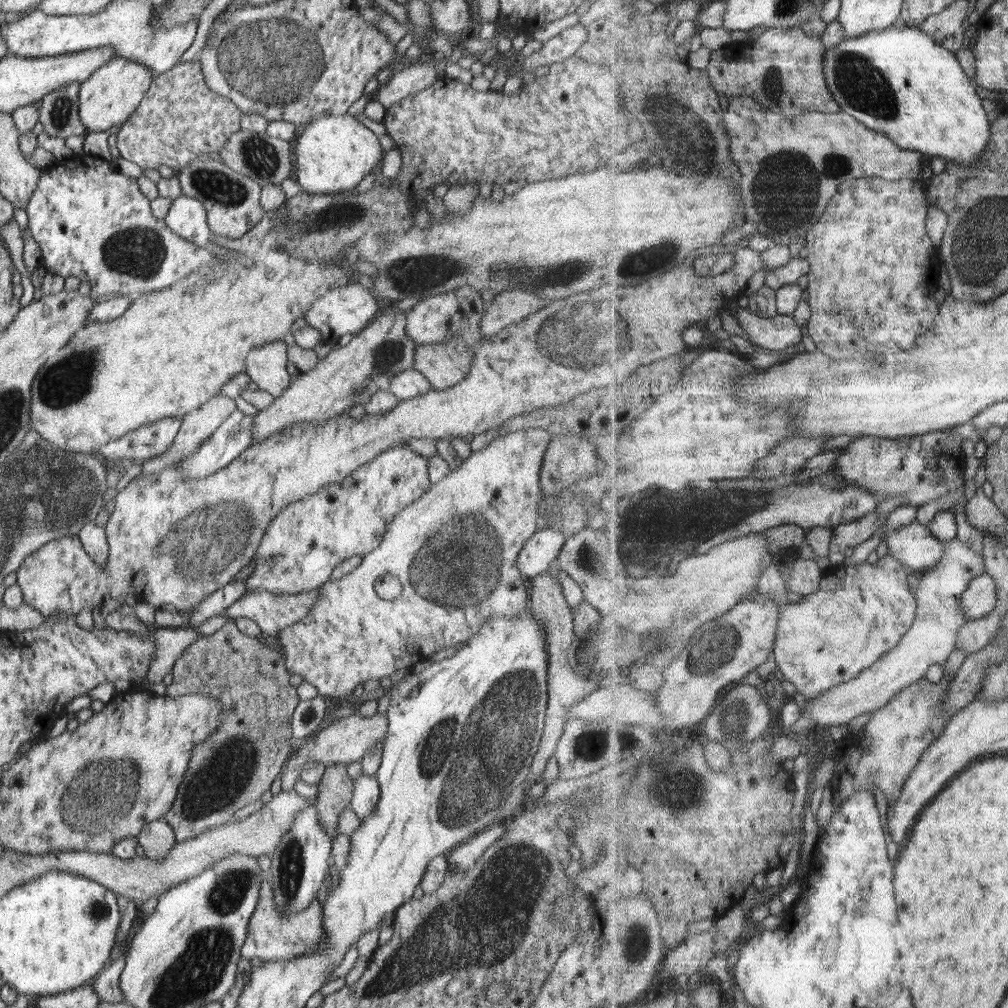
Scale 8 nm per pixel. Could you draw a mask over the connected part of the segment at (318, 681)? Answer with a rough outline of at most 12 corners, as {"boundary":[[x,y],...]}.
{"boundary":[[552,435],[473,451],[276,634],[325,699],[529,606]]}

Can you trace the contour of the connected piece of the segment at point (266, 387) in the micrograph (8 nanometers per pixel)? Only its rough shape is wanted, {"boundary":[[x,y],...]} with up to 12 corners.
{"boundary":[[283,340],[246,357],[252,384],[275,398],[292,379]]}

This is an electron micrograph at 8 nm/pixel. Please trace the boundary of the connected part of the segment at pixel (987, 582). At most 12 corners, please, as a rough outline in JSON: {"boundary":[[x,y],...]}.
{"boundary":[[977,576],[961,600],[969,621],[999,605],[998,583]]}

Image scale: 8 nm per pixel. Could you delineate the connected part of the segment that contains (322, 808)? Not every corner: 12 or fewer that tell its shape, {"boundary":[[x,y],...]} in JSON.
{"boundary":[[346,764],[326,767],[318,784],[320,824],[332,838],[351,806]]}

